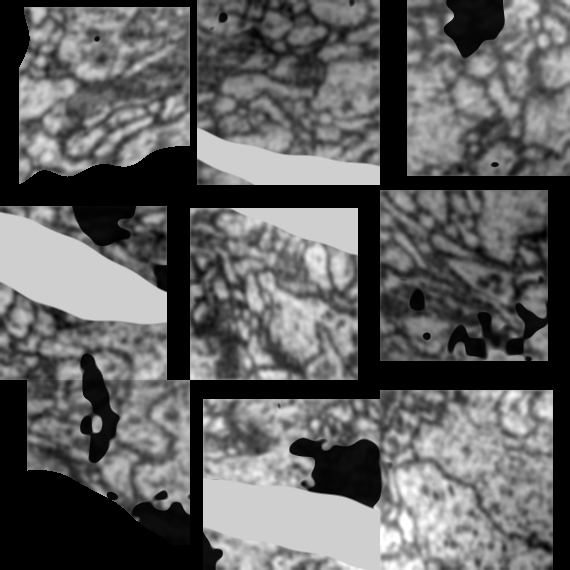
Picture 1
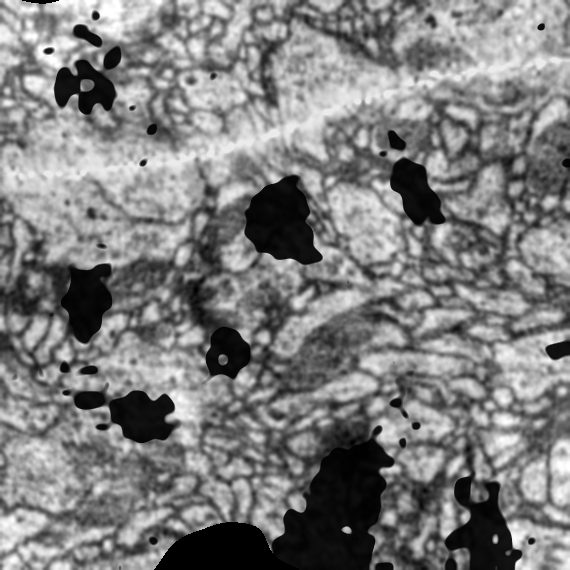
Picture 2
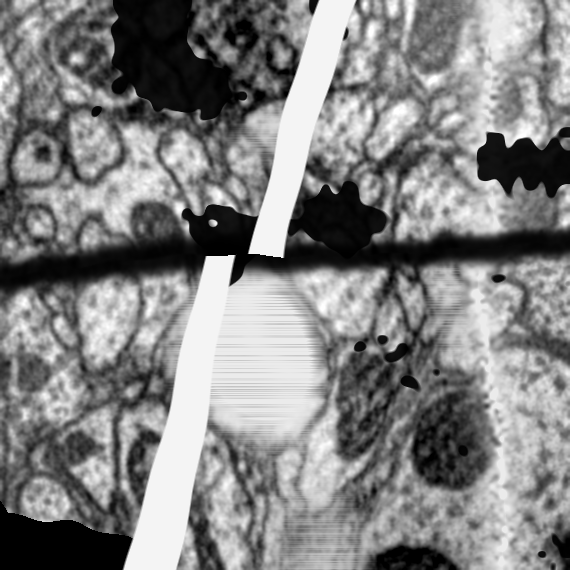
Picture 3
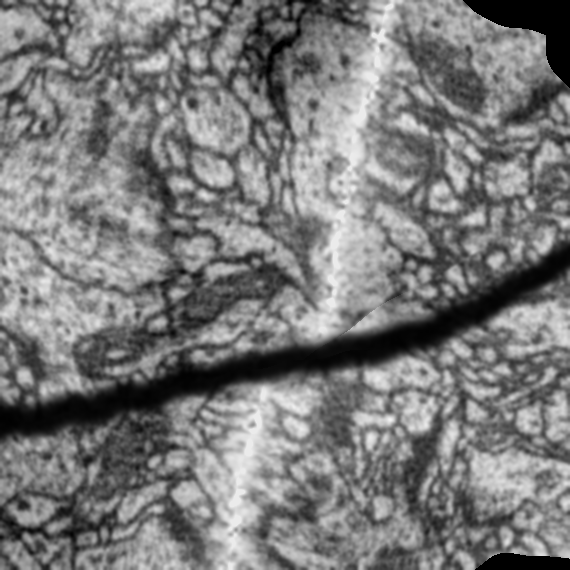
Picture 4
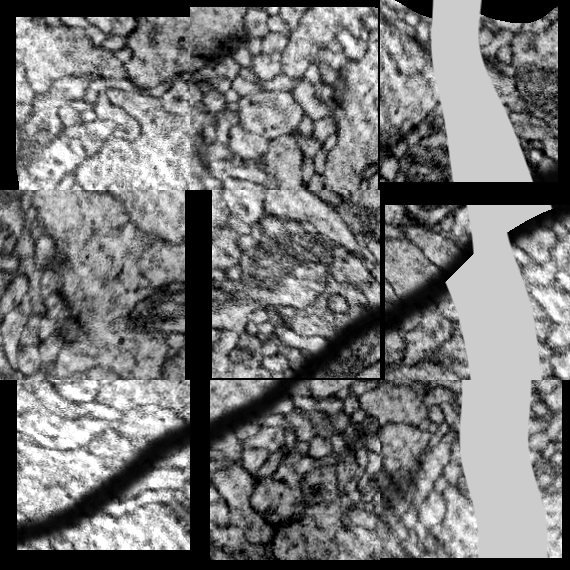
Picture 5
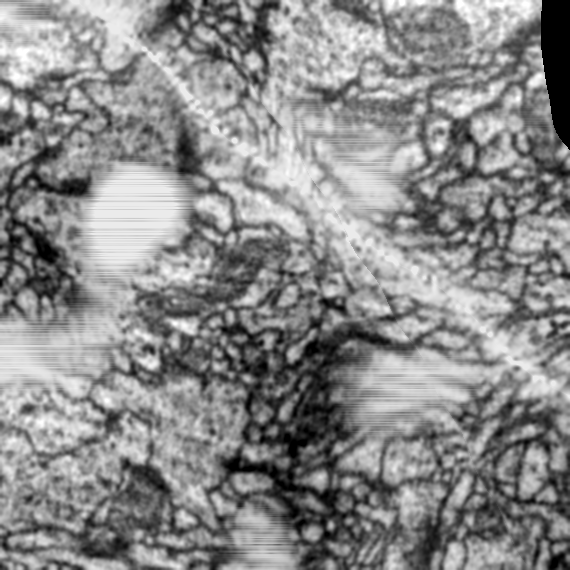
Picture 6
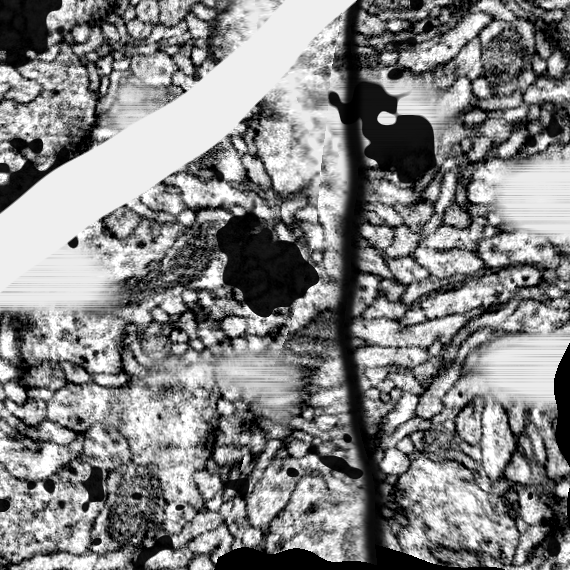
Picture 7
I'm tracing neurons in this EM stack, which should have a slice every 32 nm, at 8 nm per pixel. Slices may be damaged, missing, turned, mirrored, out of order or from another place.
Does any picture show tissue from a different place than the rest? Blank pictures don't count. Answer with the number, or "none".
3

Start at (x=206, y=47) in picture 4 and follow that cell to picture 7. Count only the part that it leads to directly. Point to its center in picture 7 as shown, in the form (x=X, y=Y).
(x=138, y=30)

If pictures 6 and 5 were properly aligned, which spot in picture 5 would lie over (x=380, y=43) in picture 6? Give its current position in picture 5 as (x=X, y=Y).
(x=506, y=91)

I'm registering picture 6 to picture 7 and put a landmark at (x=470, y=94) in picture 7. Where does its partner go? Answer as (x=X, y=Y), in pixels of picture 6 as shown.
(x=513, y=151)

